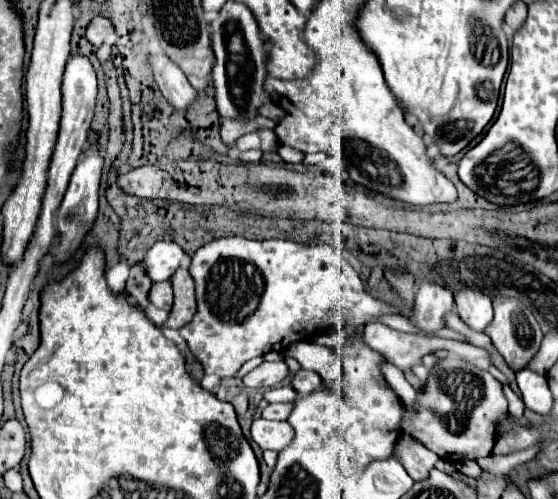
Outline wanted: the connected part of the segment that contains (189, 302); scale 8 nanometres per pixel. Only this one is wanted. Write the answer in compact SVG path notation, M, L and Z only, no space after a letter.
M178 268L178 272L170 278L174 288L174 306L170 318L166 320L168 328L182 328L196 314L196 296L194 296L194 280L186 268Z

